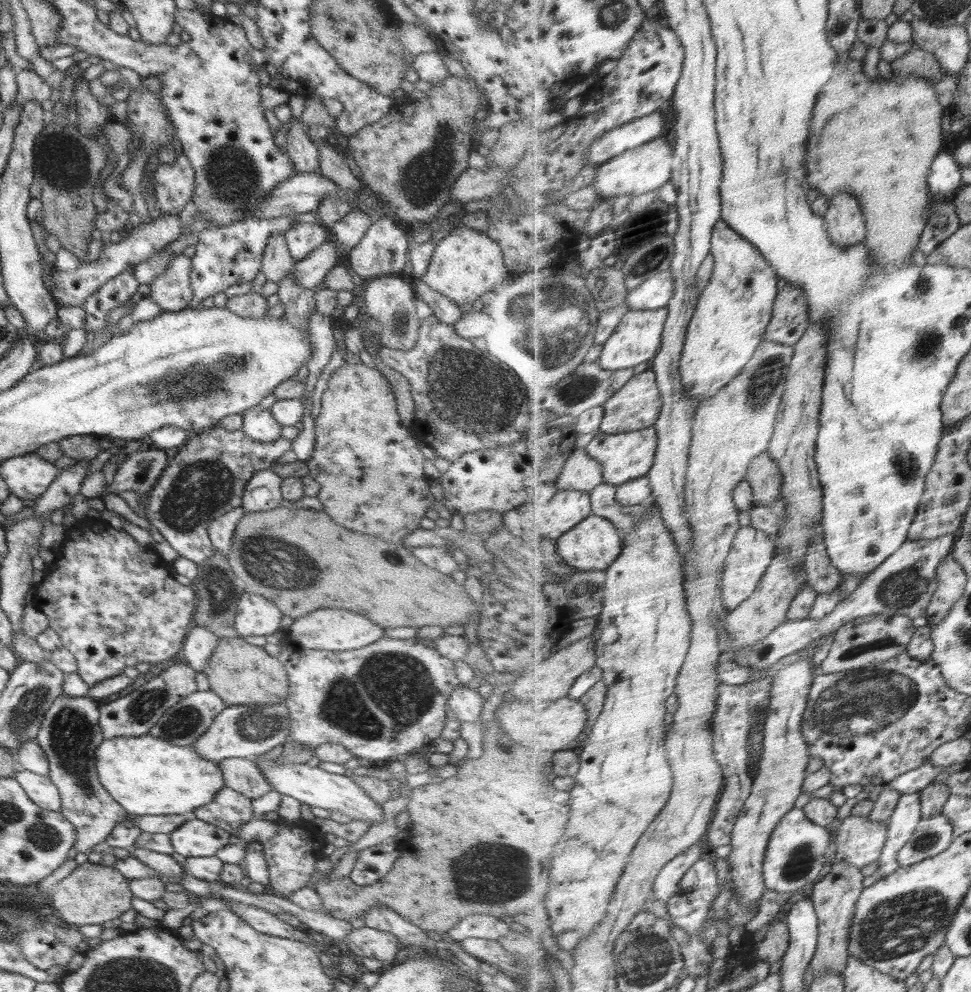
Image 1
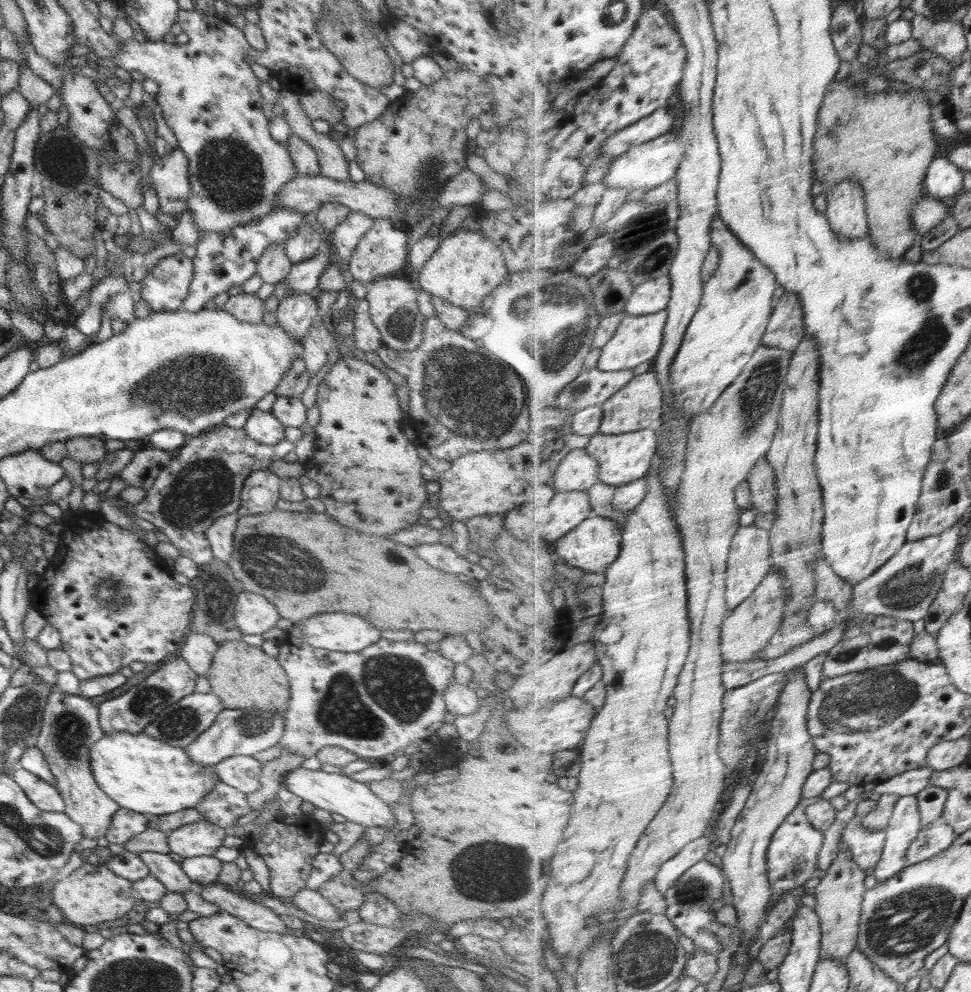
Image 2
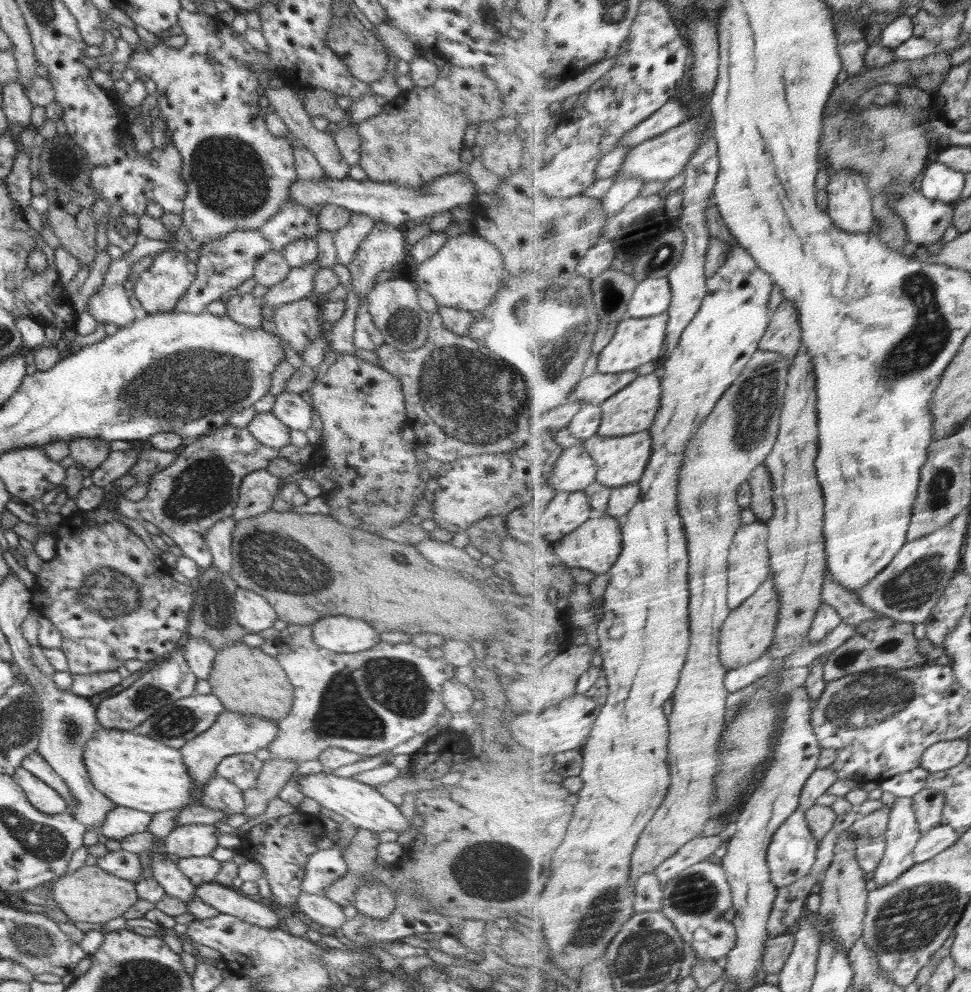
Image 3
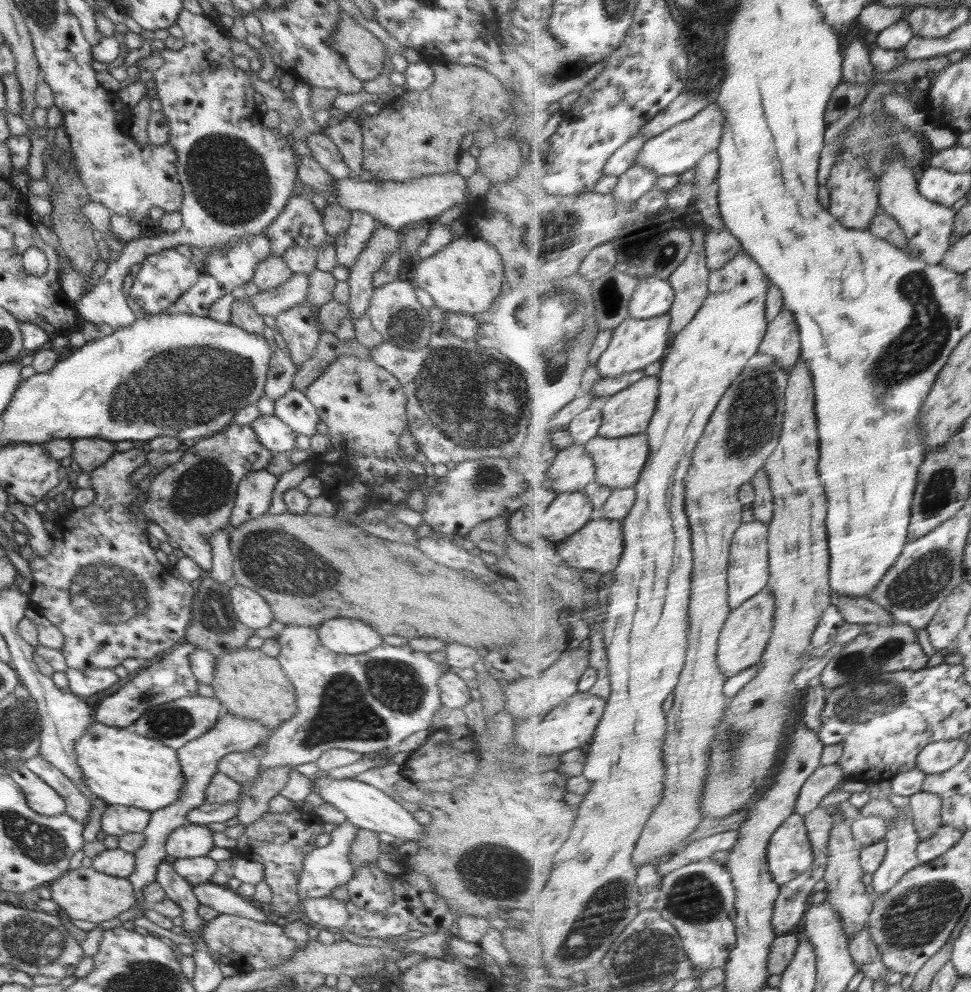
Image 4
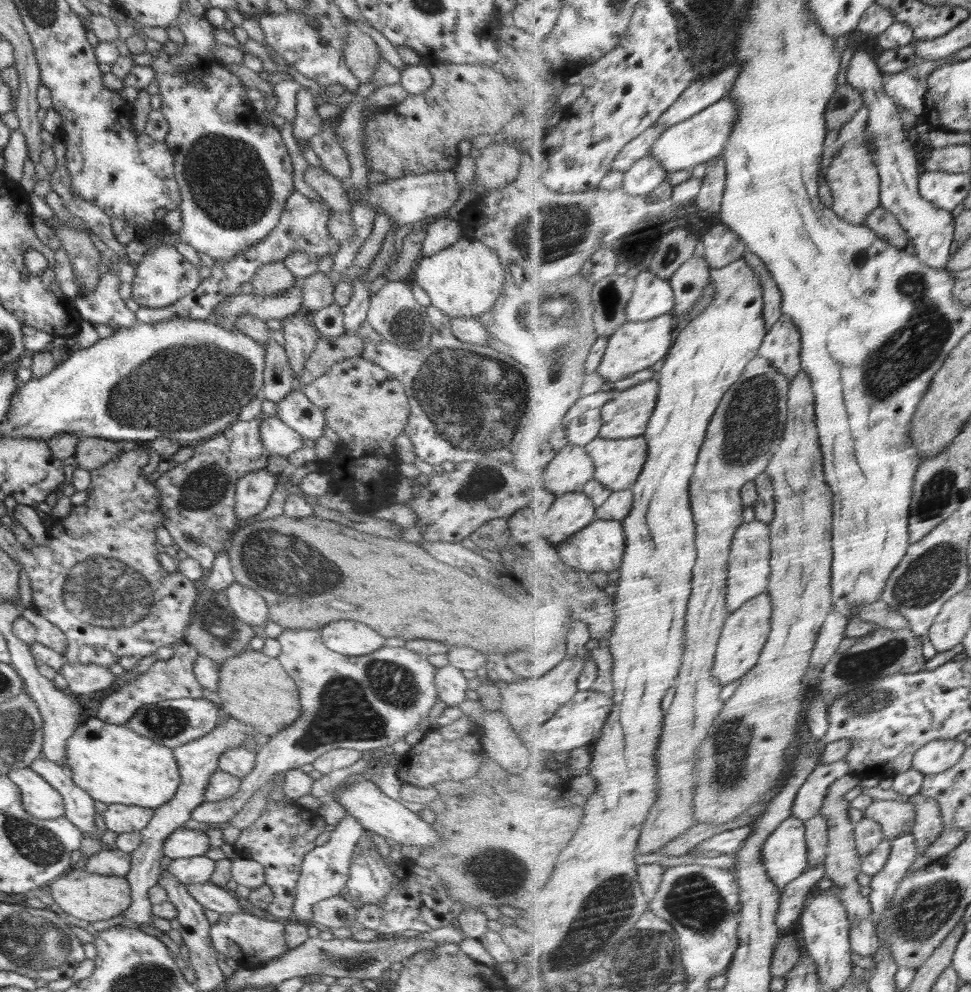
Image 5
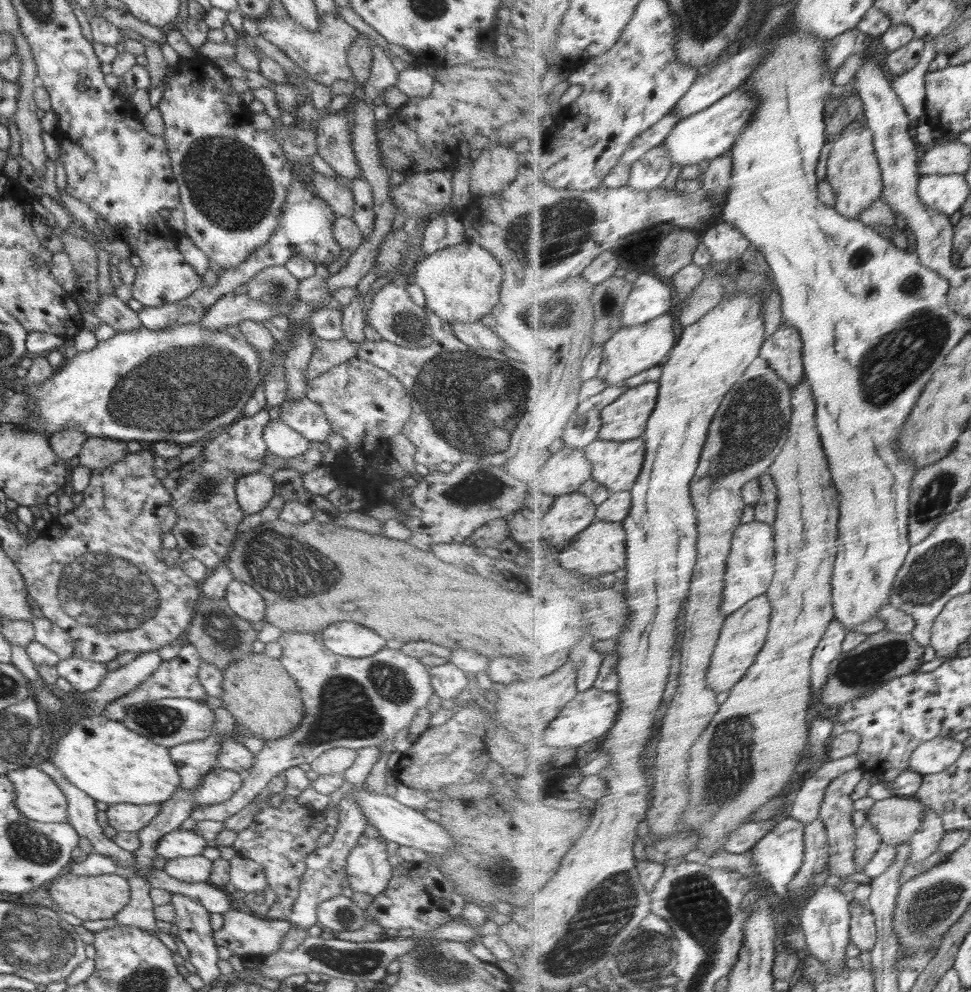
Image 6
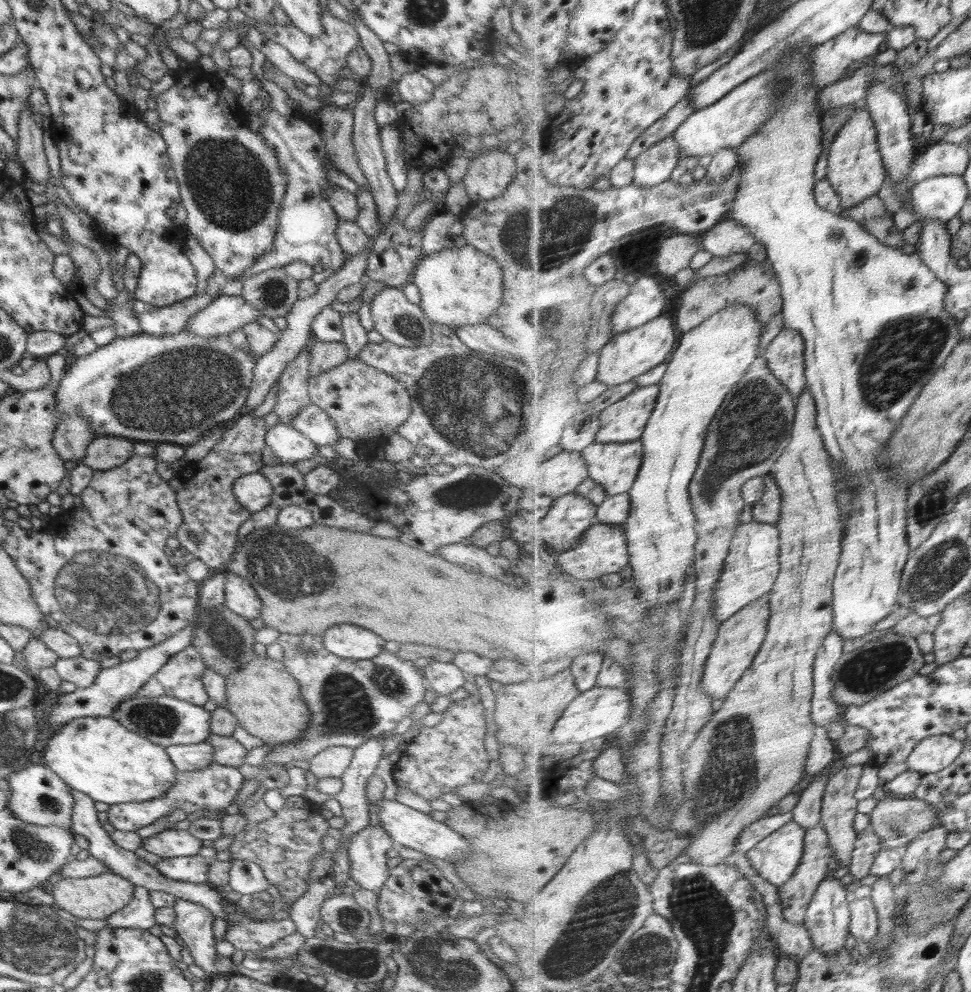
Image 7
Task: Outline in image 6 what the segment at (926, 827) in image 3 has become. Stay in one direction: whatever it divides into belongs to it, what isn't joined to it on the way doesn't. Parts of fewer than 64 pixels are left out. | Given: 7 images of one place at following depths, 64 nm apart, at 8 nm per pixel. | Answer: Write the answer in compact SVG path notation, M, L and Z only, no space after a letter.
M929 808L927 818L922 822L922 828L912 838L912 855L908 864L918 864L936 854L948 831L943 818Z

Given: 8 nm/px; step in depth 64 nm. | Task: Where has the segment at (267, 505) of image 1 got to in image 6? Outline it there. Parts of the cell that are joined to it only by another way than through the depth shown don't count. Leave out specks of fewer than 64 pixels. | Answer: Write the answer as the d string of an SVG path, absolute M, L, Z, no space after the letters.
M267 470L240 477L235 486L236 500L244 514L260 512L272 500L275 484Z

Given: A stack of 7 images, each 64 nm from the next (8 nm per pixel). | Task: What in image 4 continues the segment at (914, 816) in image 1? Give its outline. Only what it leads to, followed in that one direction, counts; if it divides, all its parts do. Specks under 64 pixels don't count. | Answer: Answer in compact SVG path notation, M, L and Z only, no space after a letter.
M893 792L889 798L896 807L900 808L901 814L892 820L892 823L889 824L889 831L886 834L886 839L888 839L889 850L884 860L884 864L880 866L880 870L873 874L872 885L874 887L873 896L875 900L878 900L880 896L888 894L890 890L894 888L897 884L900 884L900 880L921 864L918 856L918 848L922 842L920 834L918 834L918 828L916 828L915 818L912 814L912 797L899 795Z

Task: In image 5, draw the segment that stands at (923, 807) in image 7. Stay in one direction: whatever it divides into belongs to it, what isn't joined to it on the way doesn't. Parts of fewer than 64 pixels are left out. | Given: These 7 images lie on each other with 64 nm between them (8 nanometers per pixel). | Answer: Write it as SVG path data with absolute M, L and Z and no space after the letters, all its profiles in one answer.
M878 798L874 801L874 804L866 810L866 817L868 819L876 819L882 826L884 826L884 832L888 838L894 838L900 836L900 834L906 829L913 829L916 824L917 818L917 805L912 801L896 801L888 800L886 798Z

